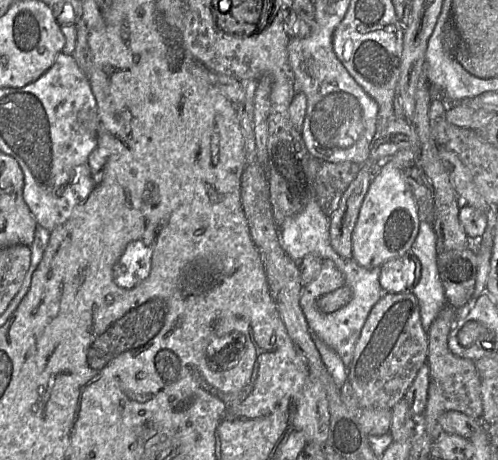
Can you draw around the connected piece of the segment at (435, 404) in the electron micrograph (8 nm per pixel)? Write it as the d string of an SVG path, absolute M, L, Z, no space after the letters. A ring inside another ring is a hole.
M446 304L430 325L428 331L428 358L430 383L426 410L421 418L423 430L436 442L443 433L439 417L450 410L462 412L474 419L481 419L481 378L473 360L453 354L448 347L448 337L459 315L459 309Z

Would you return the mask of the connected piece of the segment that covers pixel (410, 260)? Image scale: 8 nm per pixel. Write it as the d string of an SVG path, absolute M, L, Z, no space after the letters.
M411 251L388 260L380 268L379 282L384 292L410 292L421 278L421 262Z

